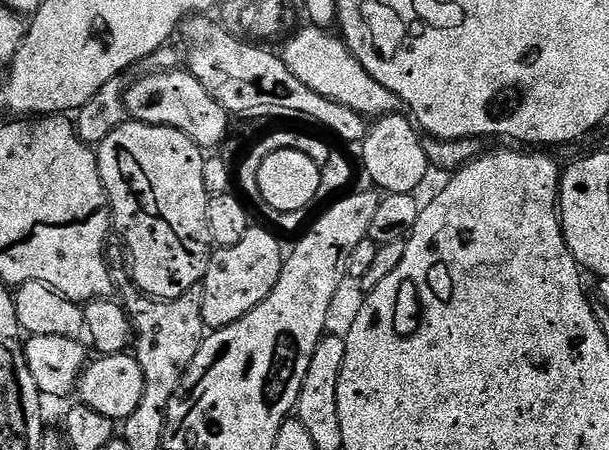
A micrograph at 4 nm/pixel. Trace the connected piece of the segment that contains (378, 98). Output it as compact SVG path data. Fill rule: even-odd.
M305 25L301 29L302 27L286 40L285 51L282 50L281 53L286 66L301 83L368 119L378 119L402 110L400 98L365 71L365 67L352 55L346 42L337 37L334 39L324 28Z

